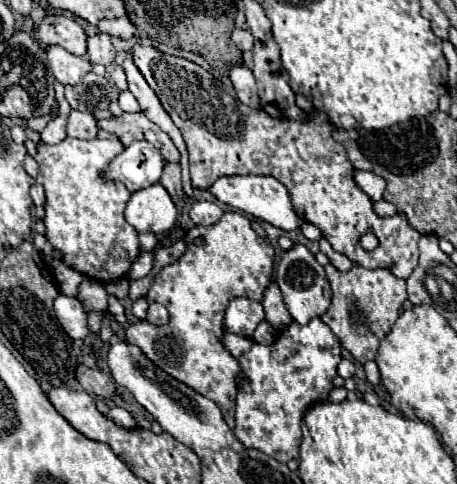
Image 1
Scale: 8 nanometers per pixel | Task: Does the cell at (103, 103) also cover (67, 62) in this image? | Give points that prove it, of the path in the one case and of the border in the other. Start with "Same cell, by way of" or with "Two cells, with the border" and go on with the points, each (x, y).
Two cells, with the border (64, 86), (78, 85), (85, 78), (85, 75), (87, 75), (87, 73), (90, 73), (92, 70)

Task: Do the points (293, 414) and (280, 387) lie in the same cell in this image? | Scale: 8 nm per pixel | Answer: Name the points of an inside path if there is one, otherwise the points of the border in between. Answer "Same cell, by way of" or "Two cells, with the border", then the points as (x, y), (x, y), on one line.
Same cell, by way of (288, 403)

